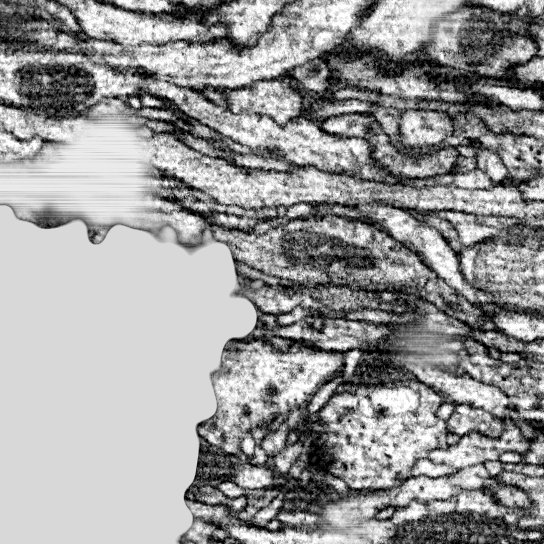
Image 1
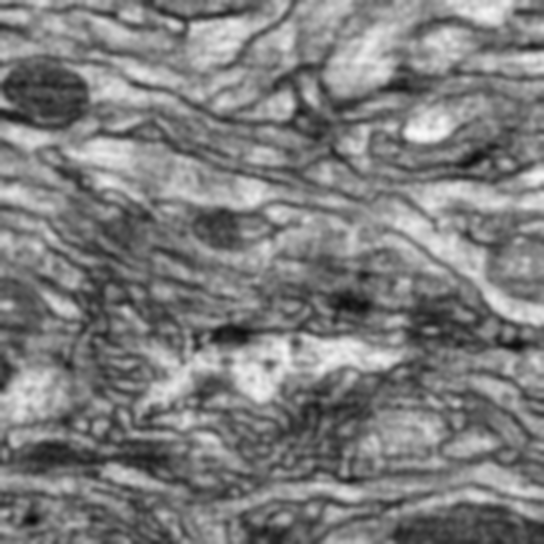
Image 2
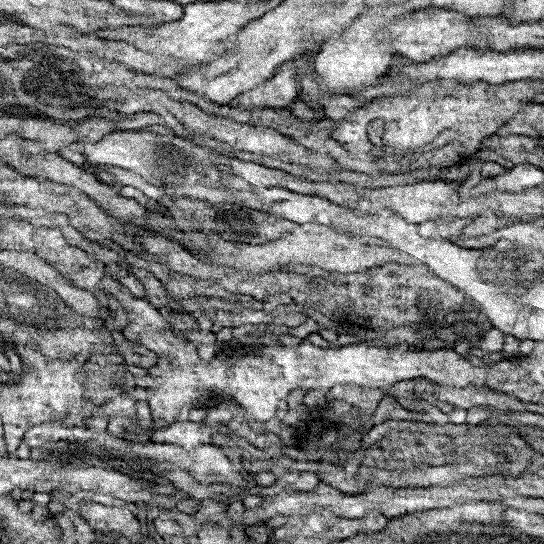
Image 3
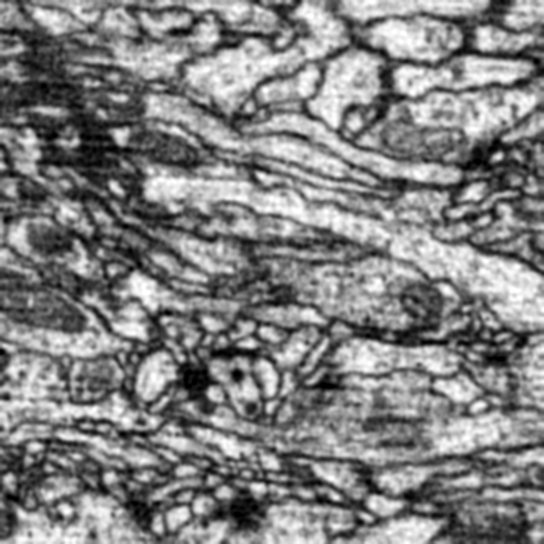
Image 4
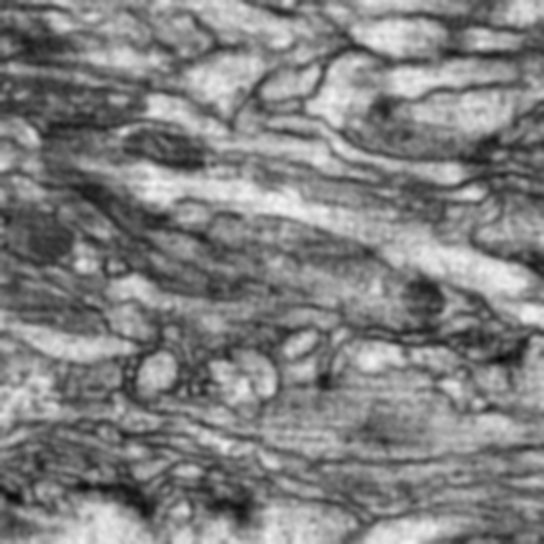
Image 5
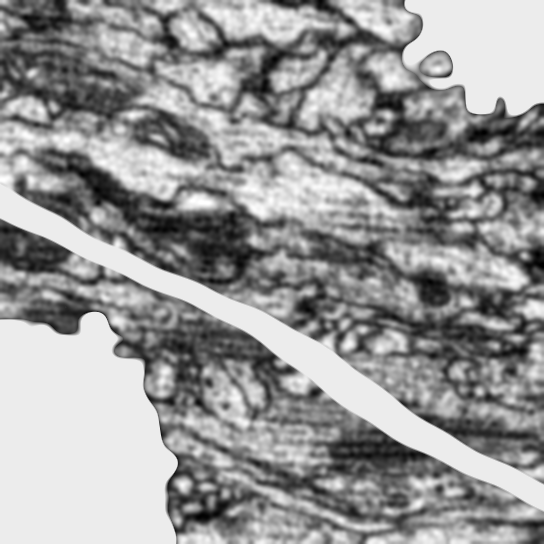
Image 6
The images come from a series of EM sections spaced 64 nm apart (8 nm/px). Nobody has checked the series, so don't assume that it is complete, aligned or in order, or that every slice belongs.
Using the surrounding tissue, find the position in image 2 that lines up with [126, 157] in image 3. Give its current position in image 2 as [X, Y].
[107, 161]

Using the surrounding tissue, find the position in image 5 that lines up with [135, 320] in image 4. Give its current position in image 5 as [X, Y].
[135, 320]

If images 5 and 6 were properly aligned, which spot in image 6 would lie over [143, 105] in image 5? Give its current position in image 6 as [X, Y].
[150, 93]

